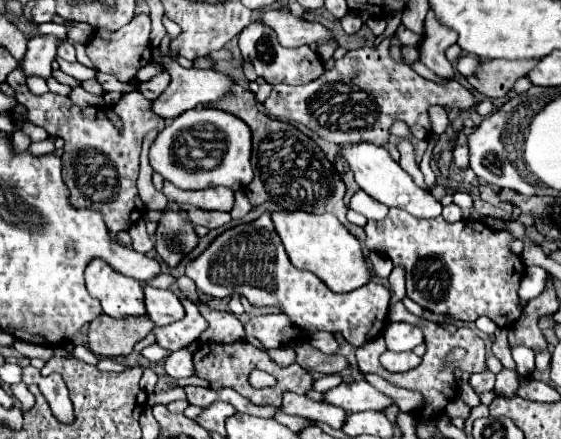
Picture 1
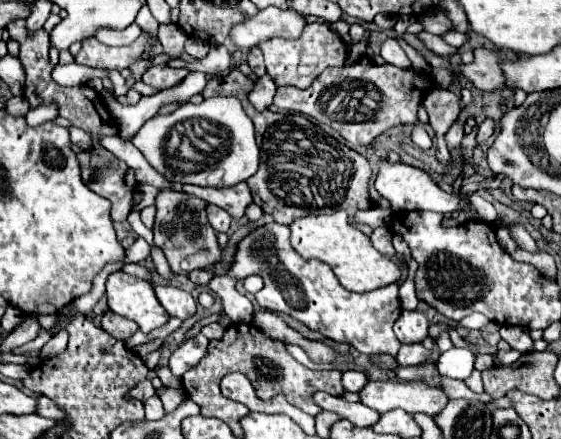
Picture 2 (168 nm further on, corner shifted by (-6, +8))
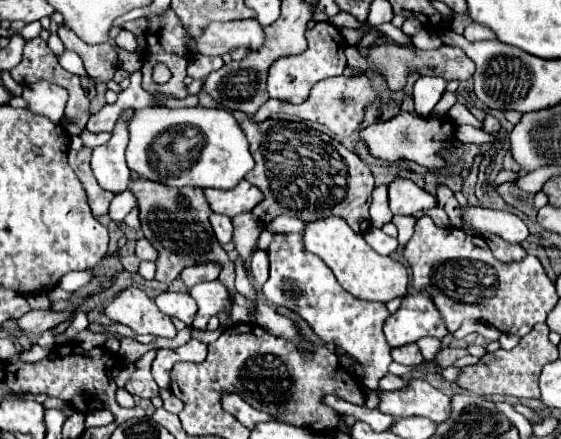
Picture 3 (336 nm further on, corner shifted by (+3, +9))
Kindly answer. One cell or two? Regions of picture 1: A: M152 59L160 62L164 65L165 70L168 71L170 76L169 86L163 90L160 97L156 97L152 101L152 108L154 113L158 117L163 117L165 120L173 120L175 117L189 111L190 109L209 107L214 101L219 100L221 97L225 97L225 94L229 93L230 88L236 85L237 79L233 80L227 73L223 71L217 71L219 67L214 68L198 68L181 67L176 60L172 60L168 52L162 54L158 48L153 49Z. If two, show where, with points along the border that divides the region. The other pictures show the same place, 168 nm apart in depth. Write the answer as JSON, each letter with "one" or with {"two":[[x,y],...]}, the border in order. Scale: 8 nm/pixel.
{"A":"one"}

